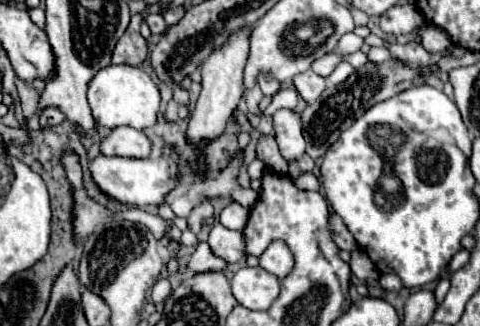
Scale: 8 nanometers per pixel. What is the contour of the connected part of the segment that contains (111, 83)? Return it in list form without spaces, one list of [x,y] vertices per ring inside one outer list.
[[[107,65],[95,73],[87,87],[87,101],[93,113],[93,119],[99,127],[115,129],[115,127],[133,127],[145,129],[157,121],[159,111],[159,89],[153,79],[139,67],[131,65]]]

